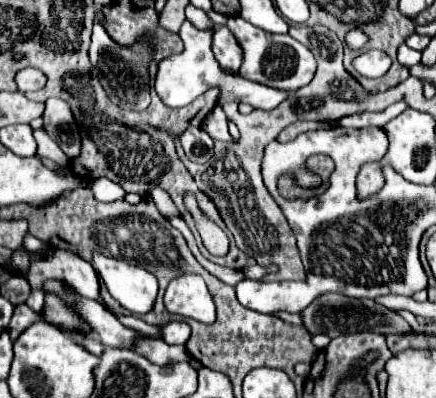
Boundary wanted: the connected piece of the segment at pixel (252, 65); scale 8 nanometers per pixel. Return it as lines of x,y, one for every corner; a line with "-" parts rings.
230,17
228,29
232,29
236,39
240,41
240,47
244,49
244,61
240,67
242,77
262,83
262,85
272,85
276,89
288,89
288,91
296,91
314,79
316,59
308,51
308,47
304,47
294,37
268,33
268,31
244,21
242,17

